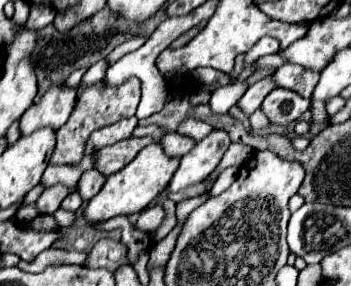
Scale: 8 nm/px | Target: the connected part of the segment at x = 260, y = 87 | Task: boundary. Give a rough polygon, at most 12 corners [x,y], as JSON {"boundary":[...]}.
{"boundary":[[271,75],[249,85],[239,101],[243,113],[251,115],[263,97],[277,85]]}

